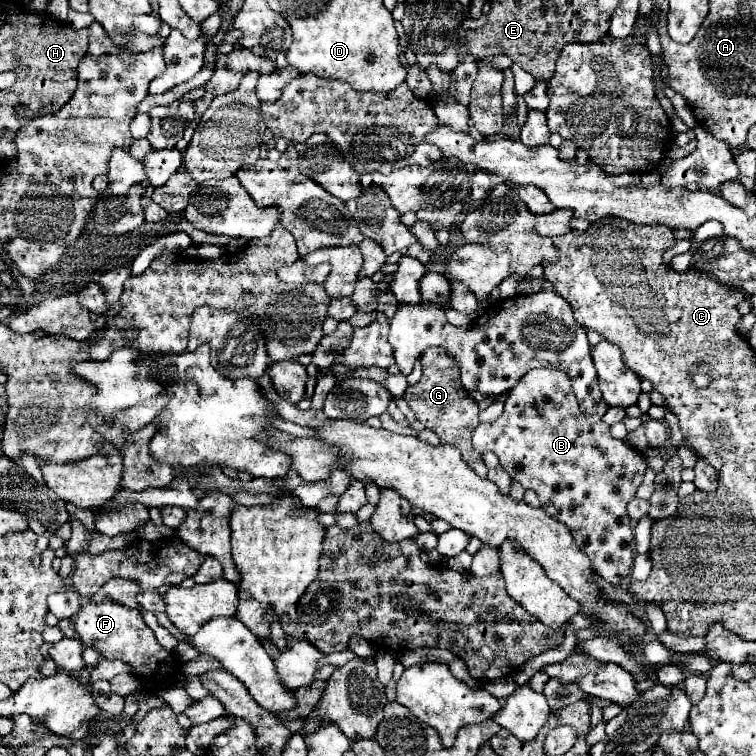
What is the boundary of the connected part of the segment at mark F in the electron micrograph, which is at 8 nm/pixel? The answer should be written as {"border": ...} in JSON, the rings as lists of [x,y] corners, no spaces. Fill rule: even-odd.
{"border":[[[87,601],[83,605],[83,609],[73,617],[73,627],[79,635],[79,639],[83,641],[83,645],[93,647],[95,651],[99,651],[101,657],[105,659],[119,659],[127,665],[133,667],[133,675],[137,675],[137,679],[141,681],[141,691],[151,695],[159,689],[167,689],[177,685],[179,677],[183,675],[181,669],[181,659],[175,651],[167,651],[163,649],[157,639],[155,633],[145,625],[143,615],[137,609],[127,609],[119,603],[113,601],[103,601],[103,603],[93,603]]]}

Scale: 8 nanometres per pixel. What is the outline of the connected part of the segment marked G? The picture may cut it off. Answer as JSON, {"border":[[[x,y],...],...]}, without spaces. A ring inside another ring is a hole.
{"border":[[[425,349],[421,355],[421,367],[423,367],[423,377],[417,385],[409,387],[405,391],[405,401],[415,413],[415,419],[421,421],[427,429],[431,429],[441,443],[449,443],[457,447],[463,455],[465,461],[469,461],[471,469],[479,475],[487,475],[487,467],[483,463],[481,453],[477,453],[471,445],[471,433],[479,425],[479,407],[477,403],[469,397],[469,393],[463,389],[459,381],[459,367],[455,365],[455,359],[445,353],[445,349]]]}

